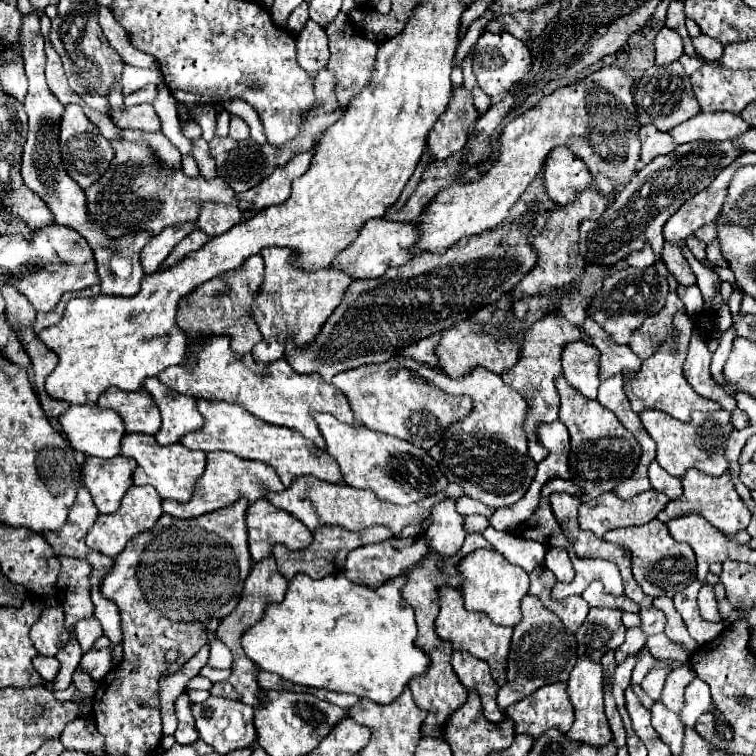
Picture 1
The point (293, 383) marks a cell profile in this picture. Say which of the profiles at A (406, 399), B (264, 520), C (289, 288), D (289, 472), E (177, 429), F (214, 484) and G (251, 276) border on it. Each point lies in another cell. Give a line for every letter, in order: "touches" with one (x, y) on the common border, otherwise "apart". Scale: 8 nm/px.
A: touches (348, 402)
B: apart
C: touches (266, 367)
D: touches (264, 420)
E: touches (174, 389)
F: apart
G: touches (229, 341)

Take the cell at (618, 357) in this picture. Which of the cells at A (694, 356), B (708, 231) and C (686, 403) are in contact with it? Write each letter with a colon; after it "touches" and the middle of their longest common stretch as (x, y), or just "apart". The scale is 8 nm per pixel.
A: apart
B: apart
C: touches (638, 369)

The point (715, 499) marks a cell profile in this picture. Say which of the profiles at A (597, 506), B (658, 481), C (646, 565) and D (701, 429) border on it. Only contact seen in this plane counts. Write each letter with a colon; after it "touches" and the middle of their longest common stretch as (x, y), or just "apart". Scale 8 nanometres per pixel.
A: touches (663, 508)
B: touches (682, 490)
C: touches (660, 521)
D: touches (703, 472)

